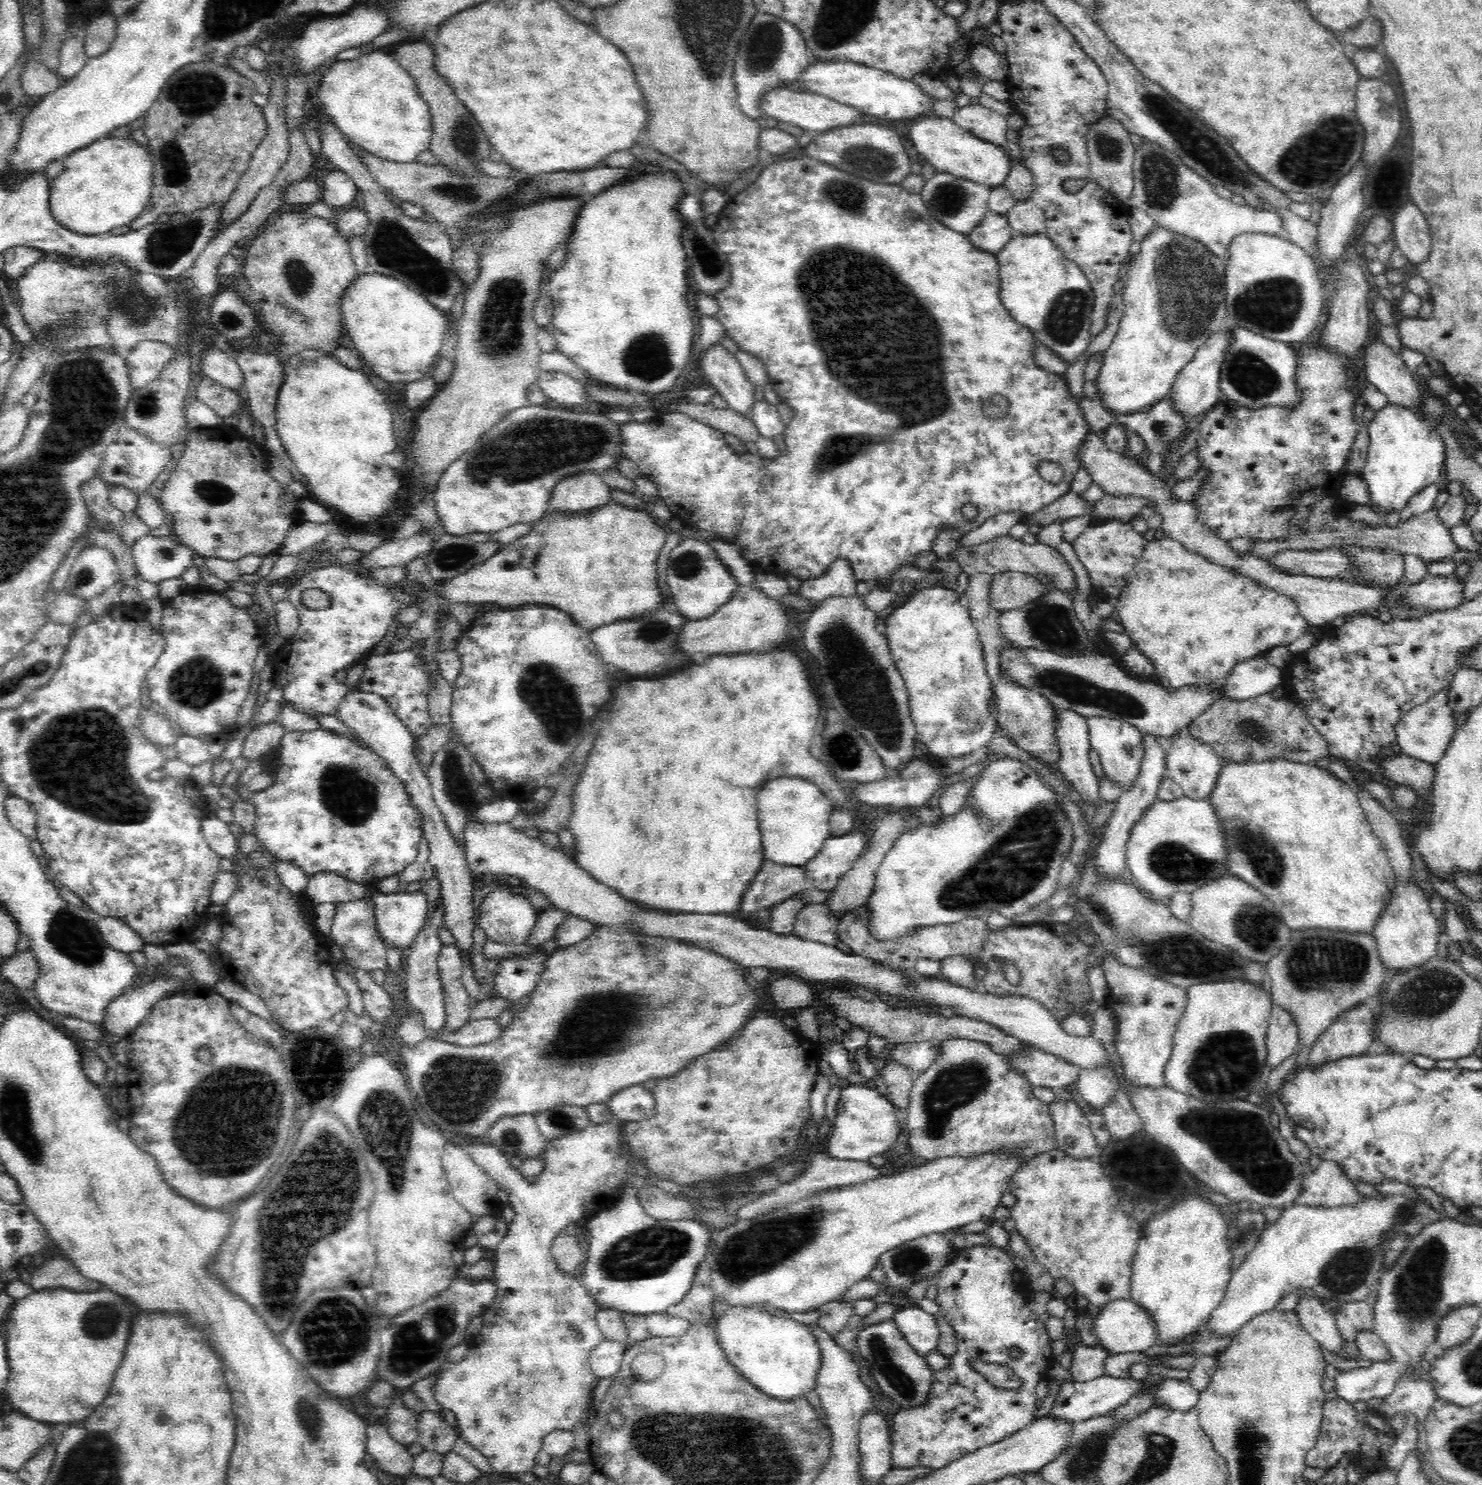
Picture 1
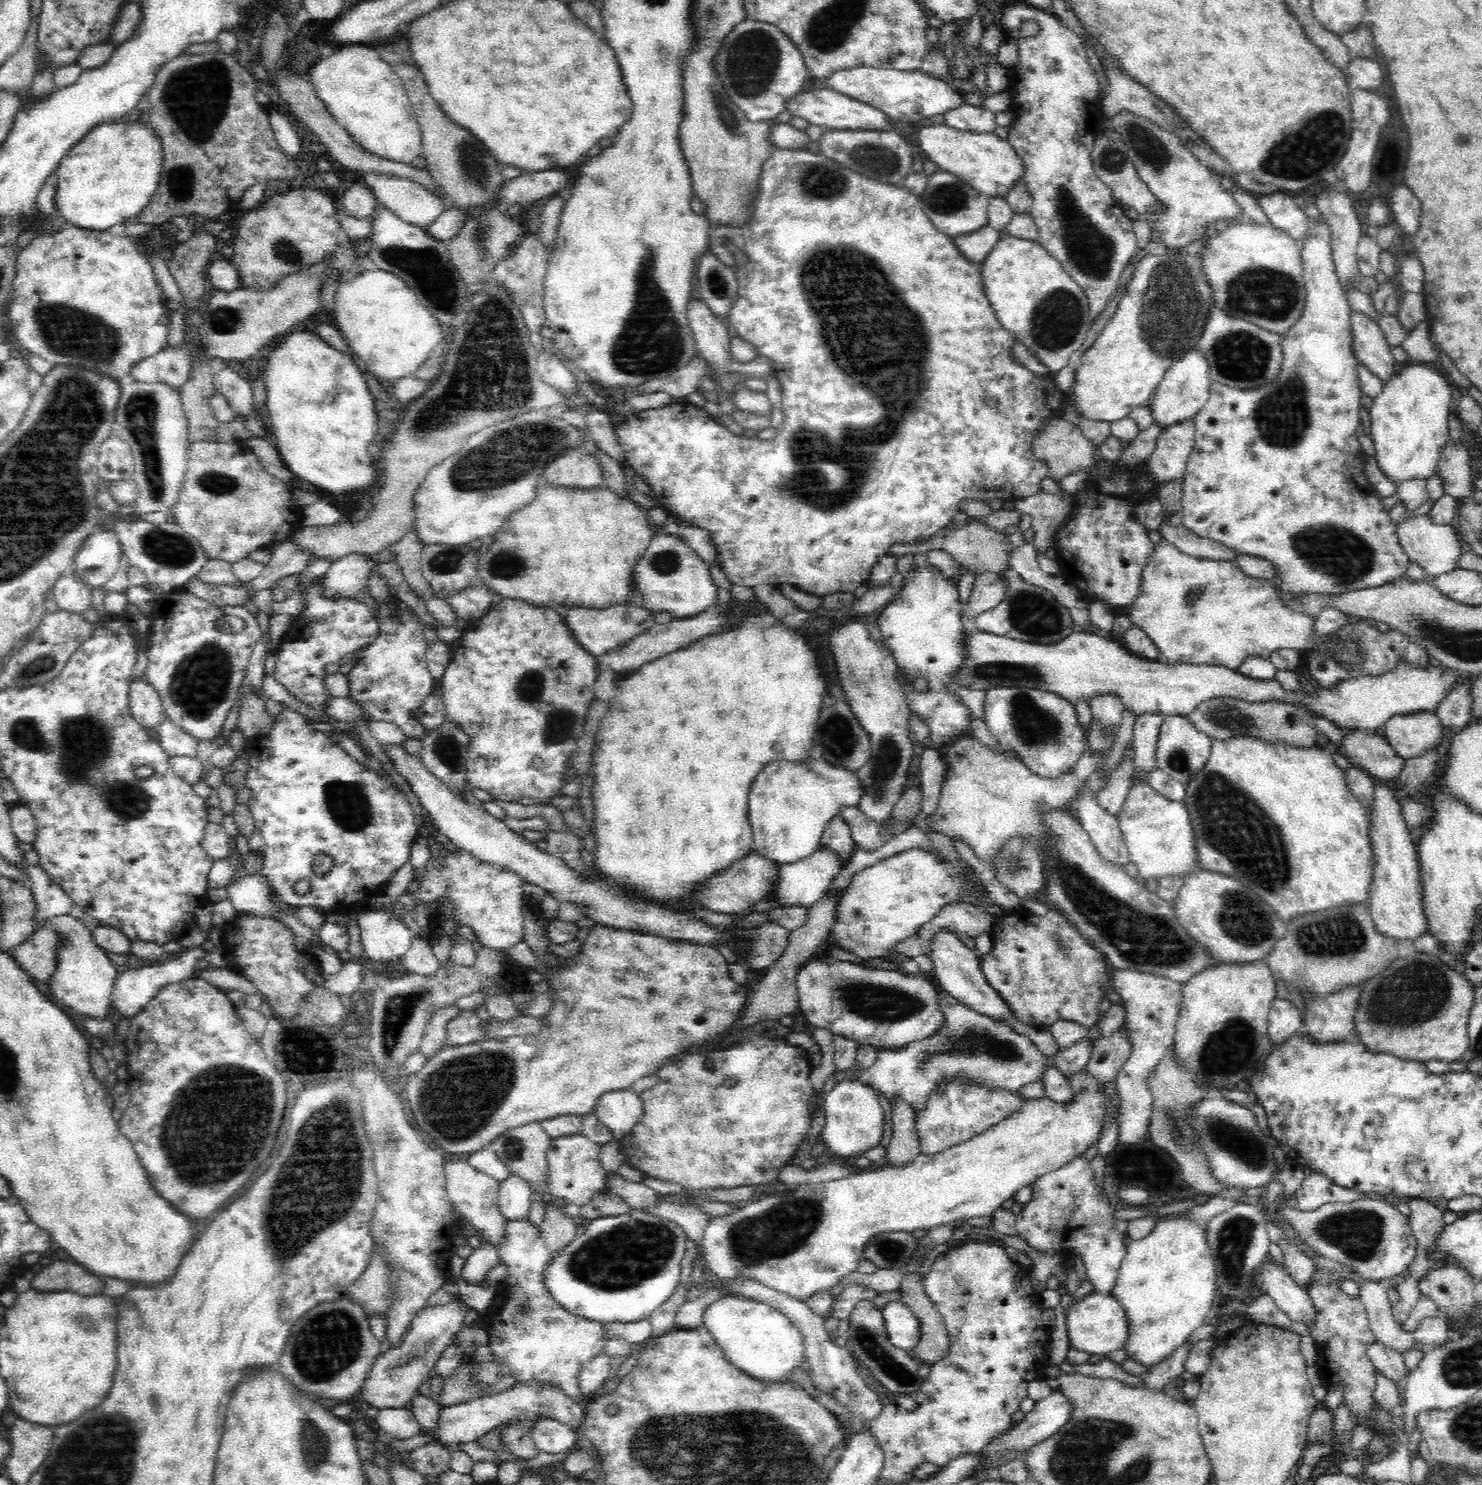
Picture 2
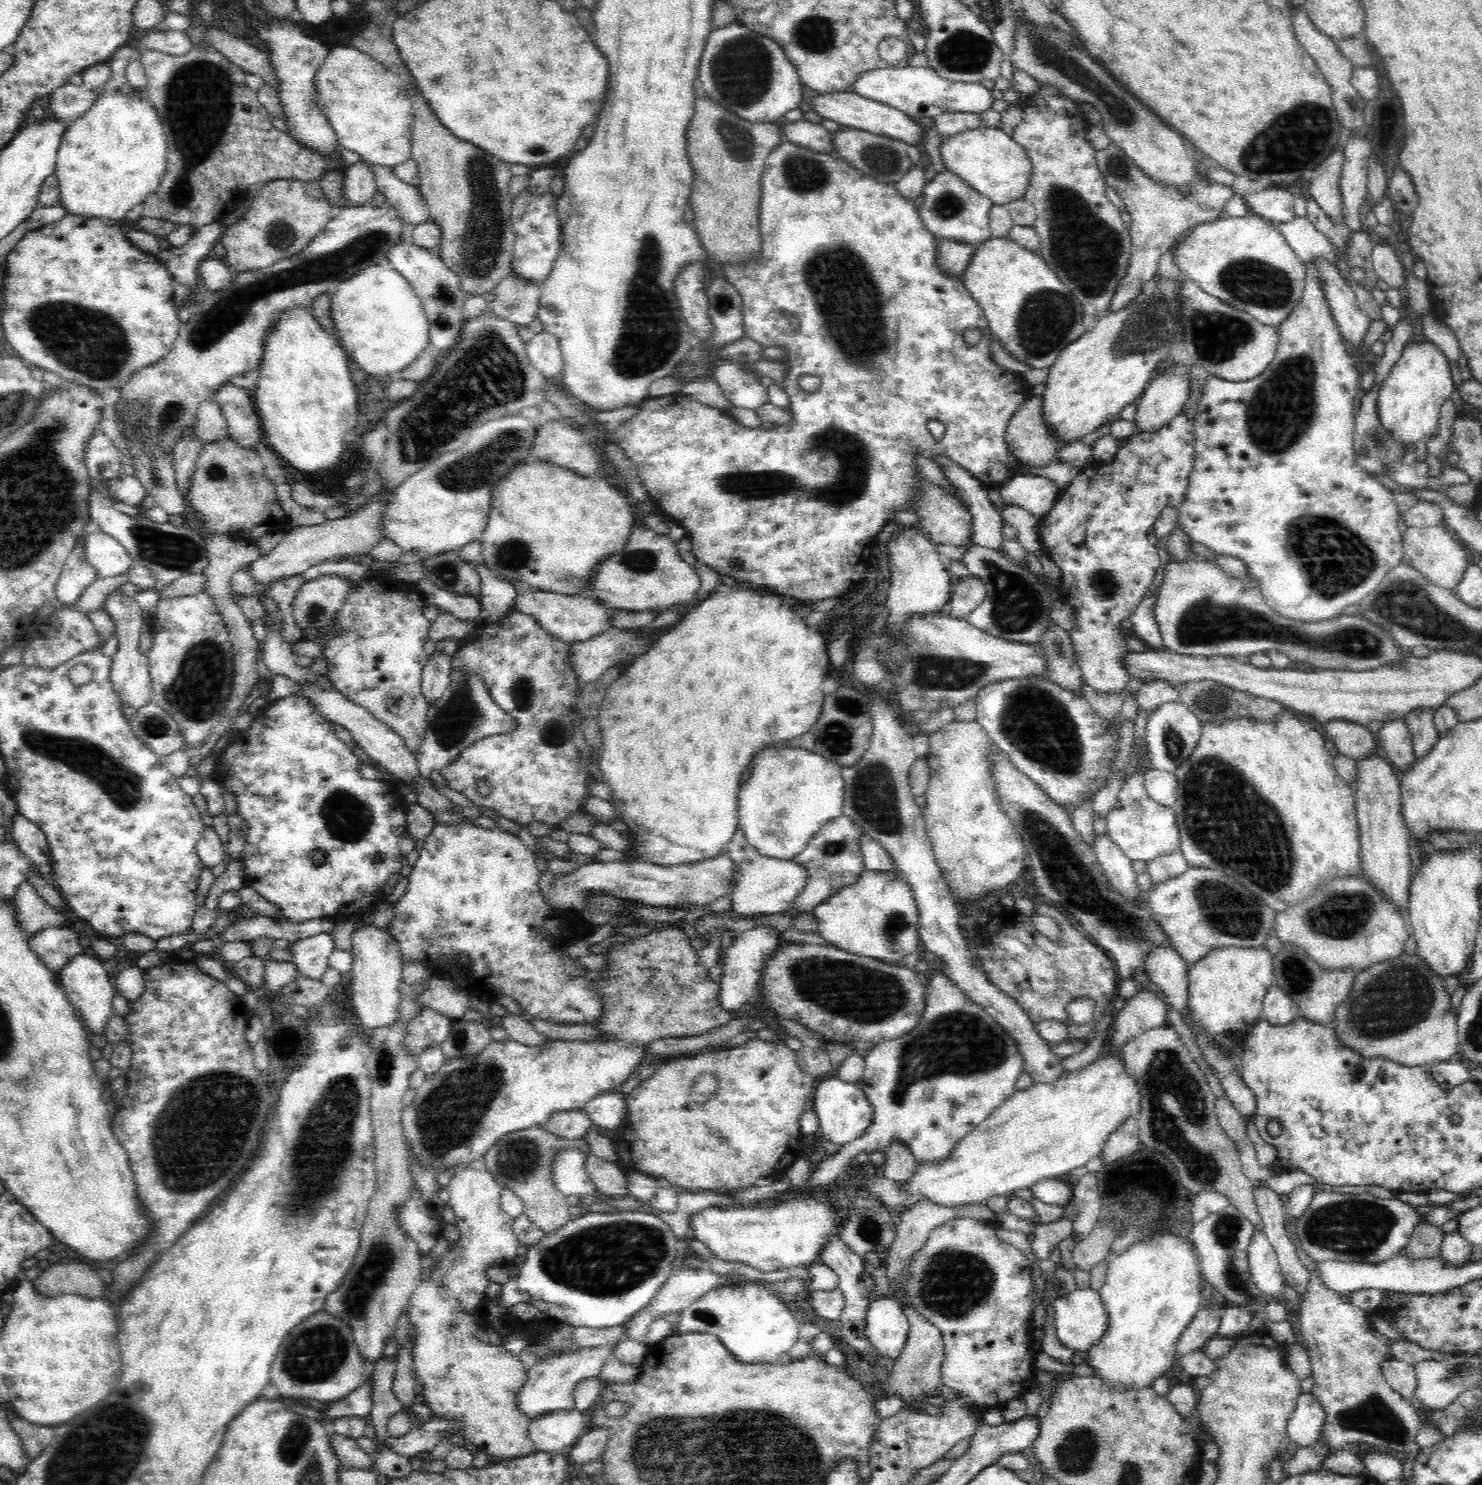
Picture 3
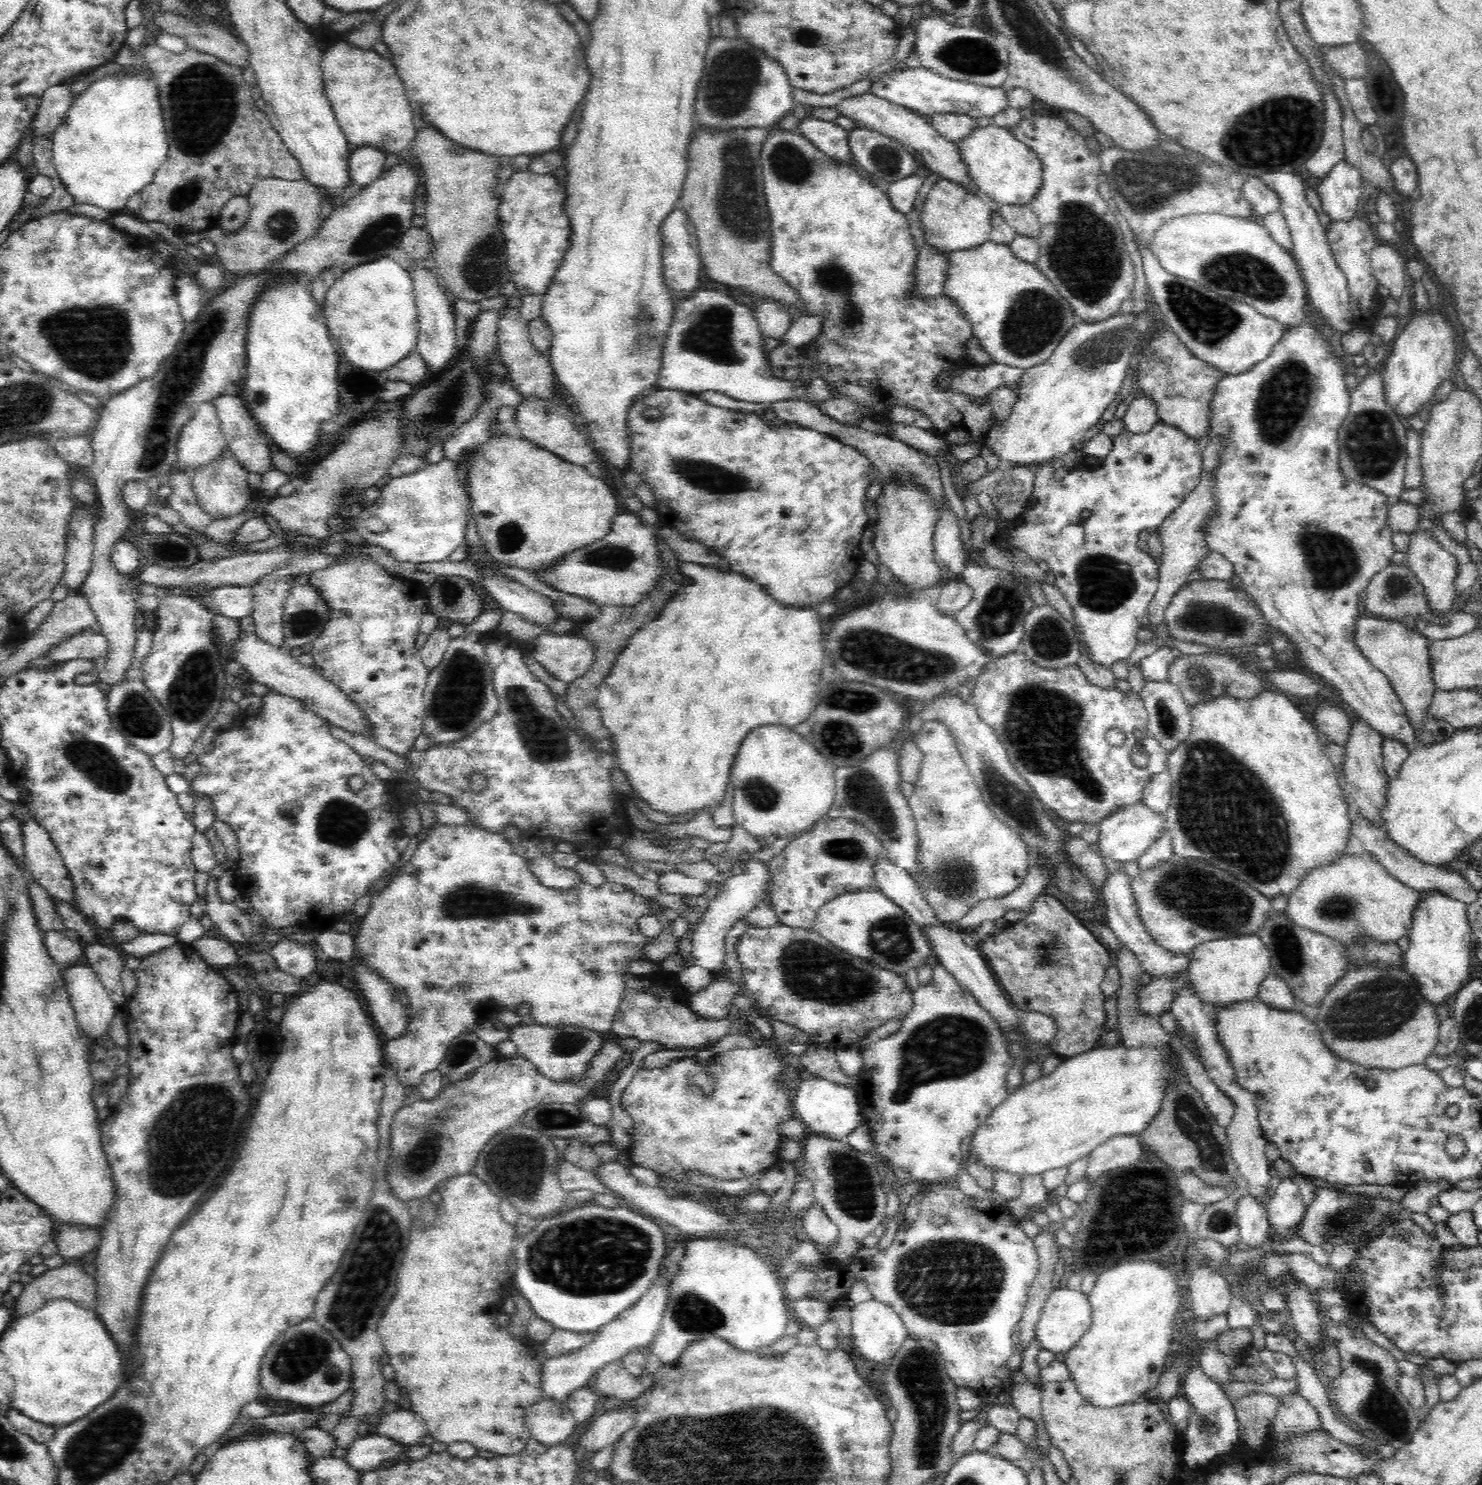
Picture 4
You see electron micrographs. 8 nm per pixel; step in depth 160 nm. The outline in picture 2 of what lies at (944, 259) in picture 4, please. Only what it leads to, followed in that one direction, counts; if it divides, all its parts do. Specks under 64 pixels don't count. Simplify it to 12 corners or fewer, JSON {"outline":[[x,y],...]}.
{"outline":[[986,225],[953,237],[958,252],[982,265],[1003,235]]}

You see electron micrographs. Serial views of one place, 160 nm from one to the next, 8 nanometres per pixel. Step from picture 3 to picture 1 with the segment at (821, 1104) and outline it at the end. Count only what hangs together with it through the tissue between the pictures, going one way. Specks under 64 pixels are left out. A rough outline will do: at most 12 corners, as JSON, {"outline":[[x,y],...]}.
{"outline":[[876,1087],[841,1092],[828,1157],[868,1161],[897,1148],[894,1103]]}

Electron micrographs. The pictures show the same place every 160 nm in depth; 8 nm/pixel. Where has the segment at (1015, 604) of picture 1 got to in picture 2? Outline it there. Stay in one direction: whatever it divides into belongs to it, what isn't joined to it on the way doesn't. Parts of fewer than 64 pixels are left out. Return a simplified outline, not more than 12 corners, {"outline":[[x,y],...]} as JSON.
{"outline":[[993,572],[976,574],[972,594],[962,612],[970,618],[996,608],[1006,596],[1006,581]]}

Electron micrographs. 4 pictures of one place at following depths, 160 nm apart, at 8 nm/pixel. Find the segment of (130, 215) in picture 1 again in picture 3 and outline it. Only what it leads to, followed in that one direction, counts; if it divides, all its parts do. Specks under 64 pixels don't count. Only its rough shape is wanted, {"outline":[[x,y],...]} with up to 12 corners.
{"outline":[[104,92],[56,152],[67,214],[122,220],[161,184],[148,97]]}

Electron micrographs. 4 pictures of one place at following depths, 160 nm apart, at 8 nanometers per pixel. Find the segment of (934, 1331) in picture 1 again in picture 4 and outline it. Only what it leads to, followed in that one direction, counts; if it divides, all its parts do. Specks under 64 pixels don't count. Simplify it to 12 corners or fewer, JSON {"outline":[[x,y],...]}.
{"outline":[[888,1304],[851,1309],[851,1342],[868,1360],[892,1360],[907,1330]]}

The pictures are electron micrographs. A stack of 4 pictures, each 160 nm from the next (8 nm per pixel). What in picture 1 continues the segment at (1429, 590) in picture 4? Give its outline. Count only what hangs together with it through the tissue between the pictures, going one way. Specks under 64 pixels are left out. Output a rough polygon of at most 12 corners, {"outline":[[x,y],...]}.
{"outline":[[1311,506],[1304,534],[1260,539],[1246,553],[1340,546],[1391,548],[1427,563],[1459,551],[1435,509],[1396,528],[1372,528]]}

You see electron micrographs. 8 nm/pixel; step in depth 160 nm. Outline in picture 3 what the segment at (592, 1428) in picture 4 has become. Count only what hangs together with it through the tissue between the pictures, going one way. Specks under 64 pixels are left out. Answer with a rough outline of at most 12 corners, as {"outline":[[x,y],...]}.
{"outline":[[590,1429],[567,1449],[570,1464],[599,1460],[606,1429]]}

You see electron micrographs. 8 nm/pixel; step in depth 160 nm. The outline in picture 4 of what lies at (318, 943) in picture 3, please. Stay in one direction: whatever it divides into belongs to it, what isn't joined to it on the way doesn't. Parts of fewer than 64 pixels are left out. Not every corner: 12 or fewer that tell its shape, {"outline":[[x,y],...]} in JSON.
{"outline":[[283,937],[270,950],[280,970],[319,975],[313,946]]}

